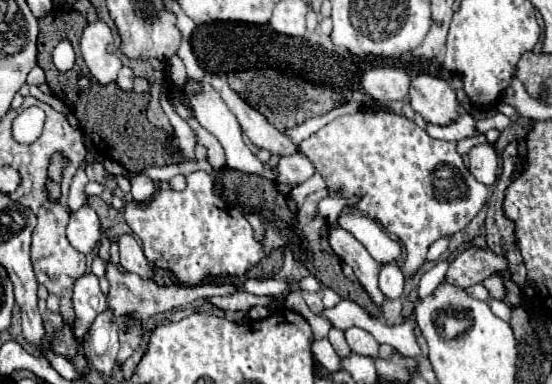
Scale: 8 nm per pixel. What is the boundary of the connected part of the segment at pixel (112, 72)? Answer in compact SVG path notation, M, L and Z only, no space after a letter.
M95 21L83 31L81 37L81 55L91 73L91 77L107 85L117 79L121 69L121 59L117 53L109 53L109 45L113 43L111 29L103 21Z

